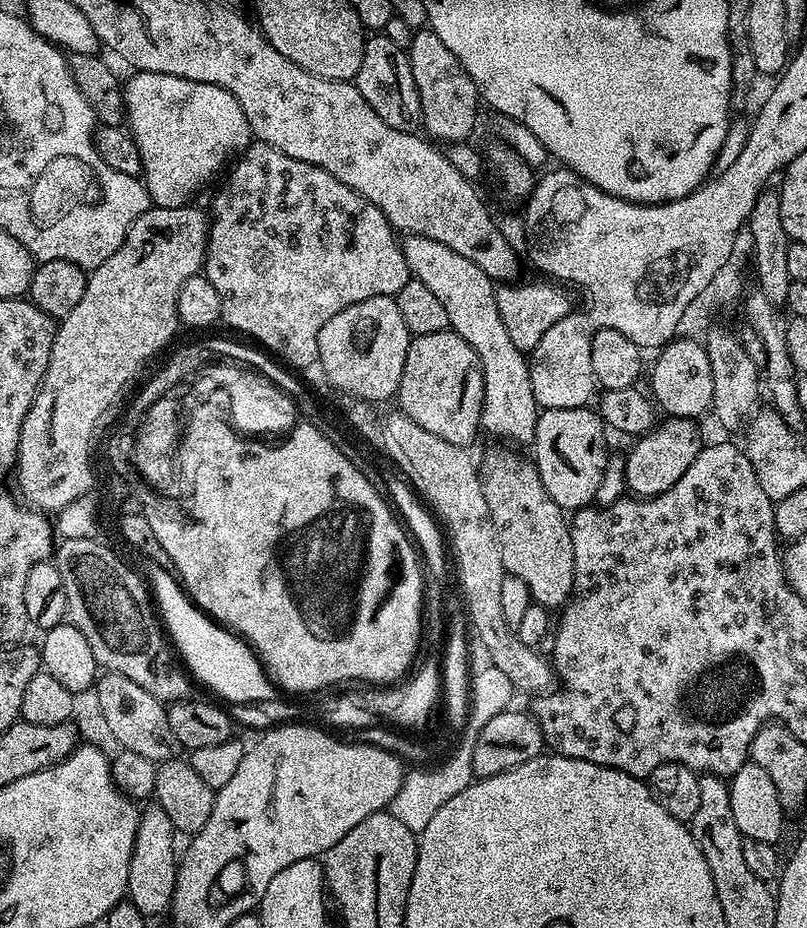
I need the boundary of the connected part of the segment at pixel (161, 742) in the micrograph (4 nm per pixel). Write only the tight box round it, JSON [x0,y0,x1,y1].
[94,671,178,762]

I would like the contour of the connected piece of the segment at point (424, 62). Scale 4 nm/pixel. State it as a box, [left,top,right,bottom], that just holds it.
[406,26,478,145]

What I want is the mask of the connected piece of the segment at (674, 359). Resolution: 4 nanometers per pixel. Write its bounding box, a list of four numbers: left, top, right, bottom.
[650,338,714,420]

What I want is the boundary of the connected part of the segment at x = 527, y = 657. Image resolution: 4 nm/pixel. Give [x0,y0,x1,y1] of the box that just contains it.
[400,420,558,693]

